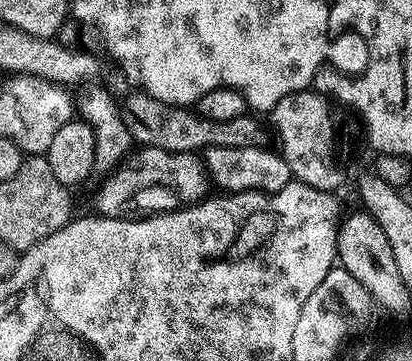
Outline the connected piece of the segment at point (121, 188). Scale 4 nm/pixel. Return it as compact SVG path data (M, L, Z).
M136 147L123 157L110 172L102 177L103 185L95 192L94 211L101 216L135 218L152 209L164 207L166 200L179 200L180 205L190 206L206 197L209 178L205 165L194 152L170 152L160 148Z

